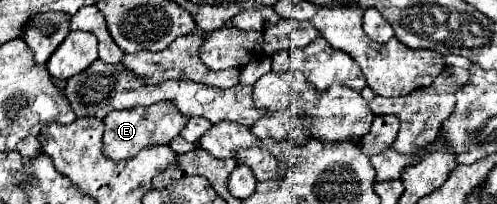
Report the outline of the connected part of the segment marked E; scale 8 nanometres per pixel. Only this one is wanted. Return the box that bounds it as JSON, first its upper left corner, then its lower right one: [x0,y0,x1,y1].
[104,101,188,161]

